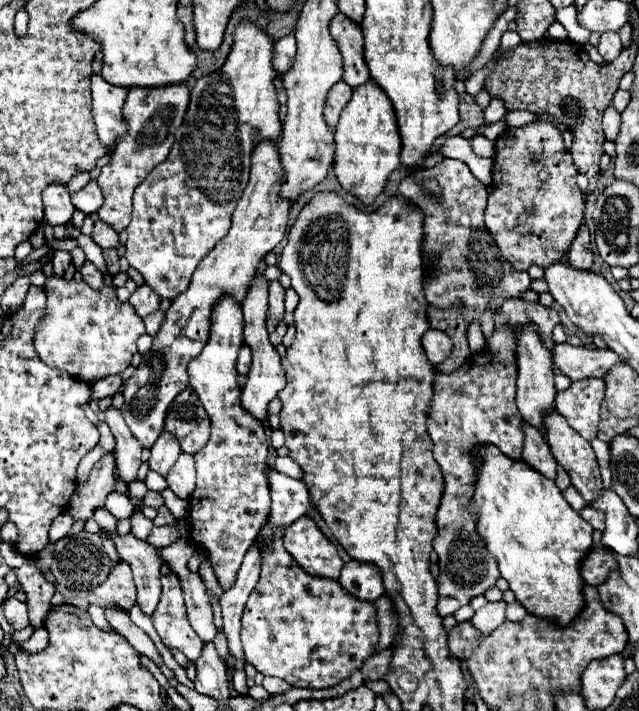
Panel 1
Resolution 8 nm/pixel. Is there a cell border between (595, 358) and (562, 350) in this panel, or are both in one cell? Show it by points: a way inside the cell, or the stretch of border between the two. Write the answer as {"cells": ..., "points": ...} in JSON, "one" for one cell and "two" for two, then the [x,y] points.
{"cells":"one","points":[[579,355]]}

